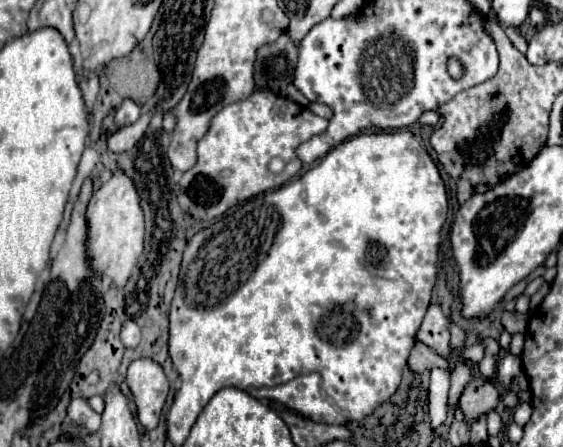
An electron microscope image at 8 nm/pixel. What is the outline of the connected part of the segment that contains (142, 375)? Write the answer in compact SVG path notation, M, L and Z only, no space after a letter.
M146 357L136 359L128 367L126 381L138 407L138 421L148 431L154 429L168 397L168 379L162 371L162 365Z

